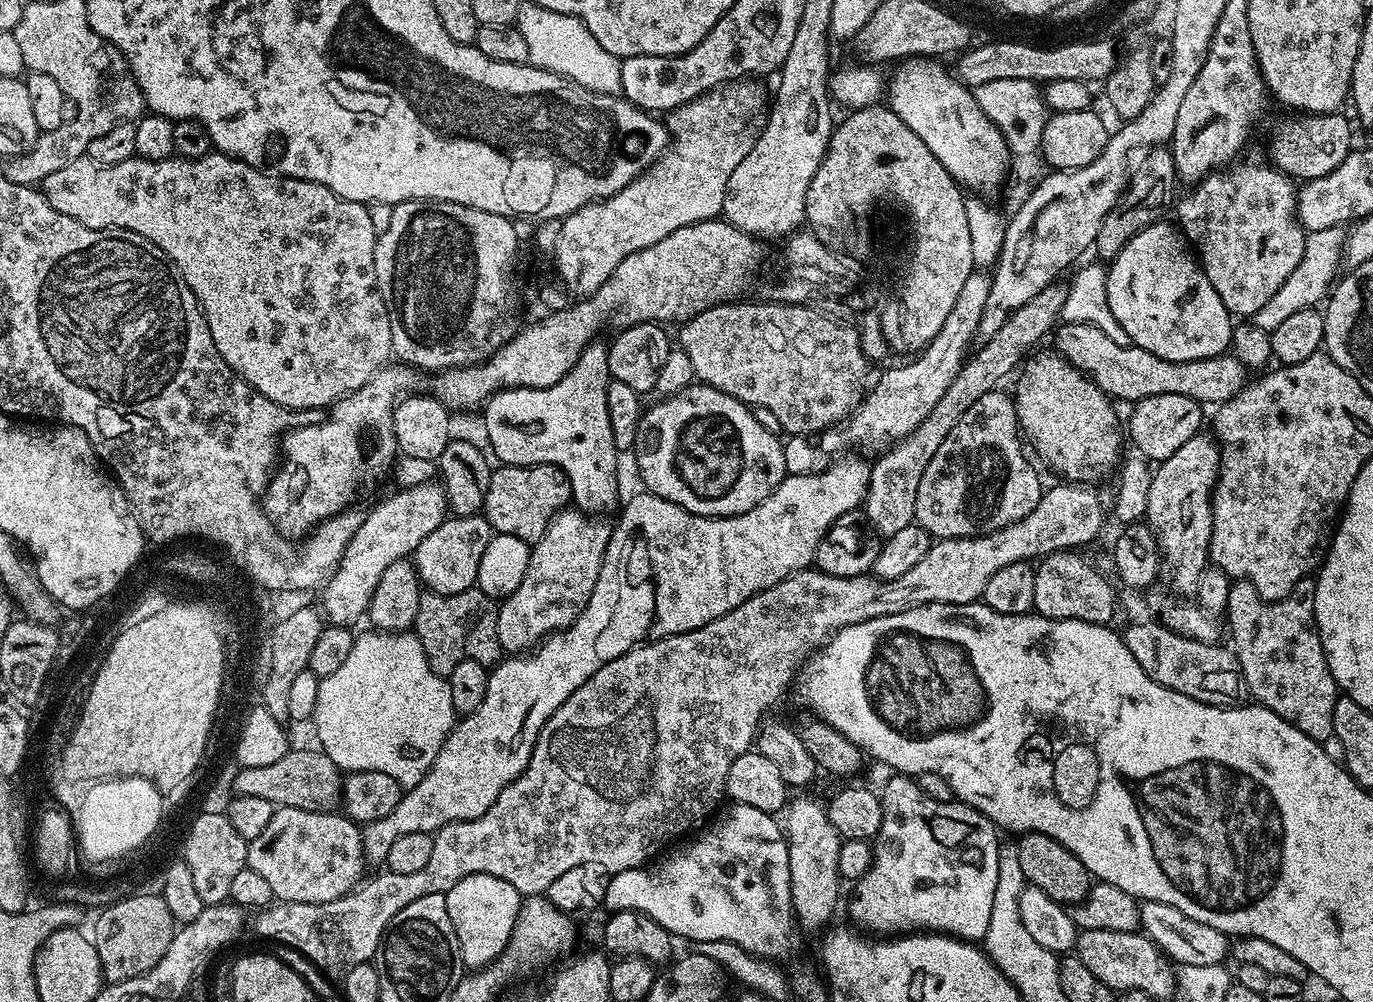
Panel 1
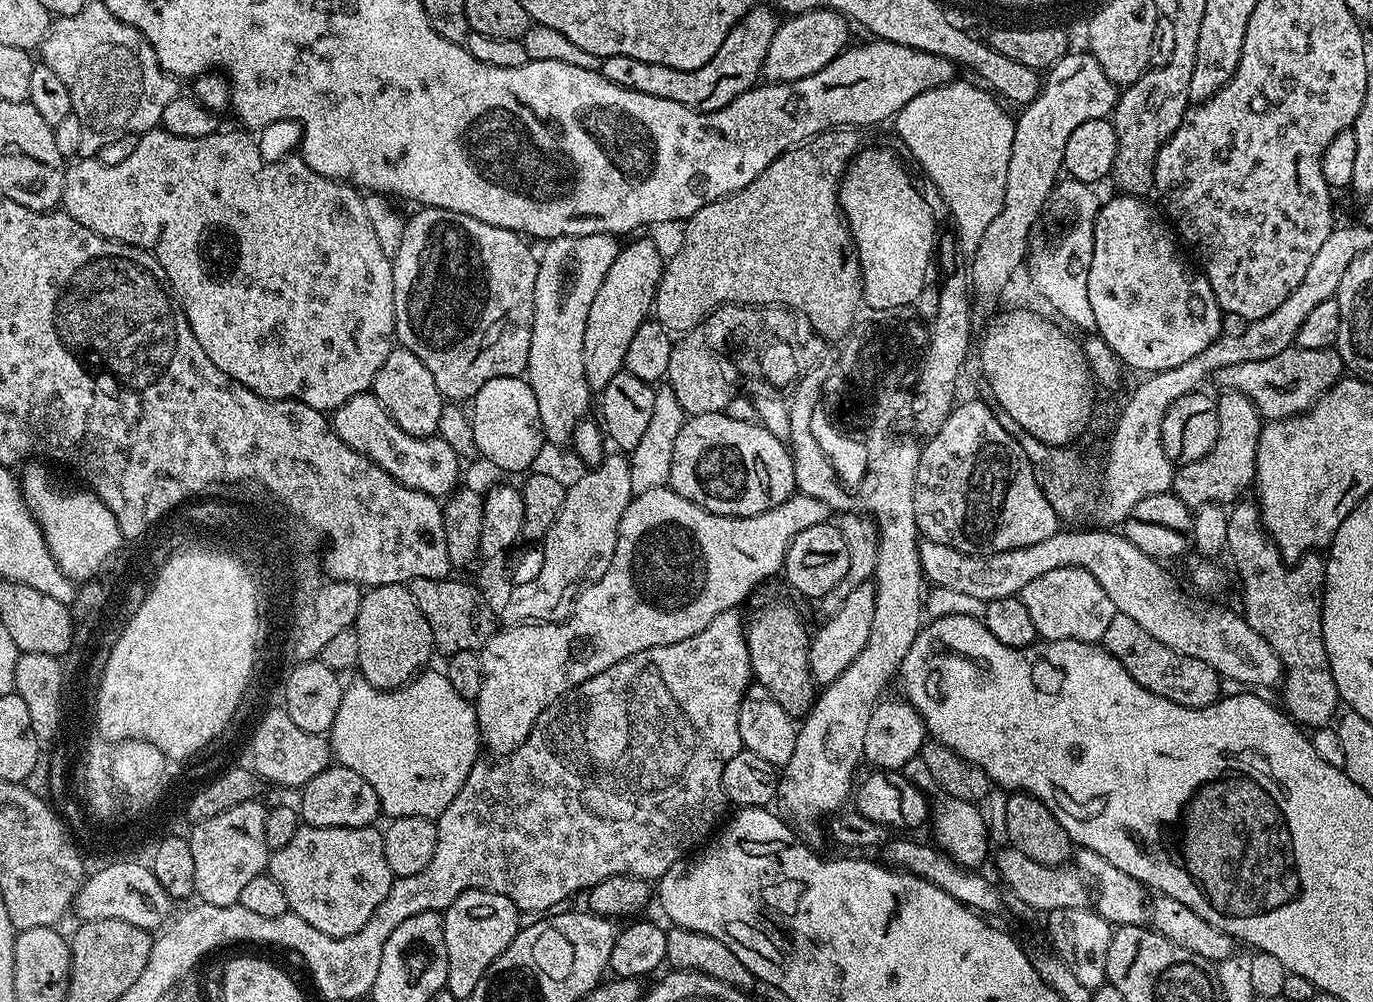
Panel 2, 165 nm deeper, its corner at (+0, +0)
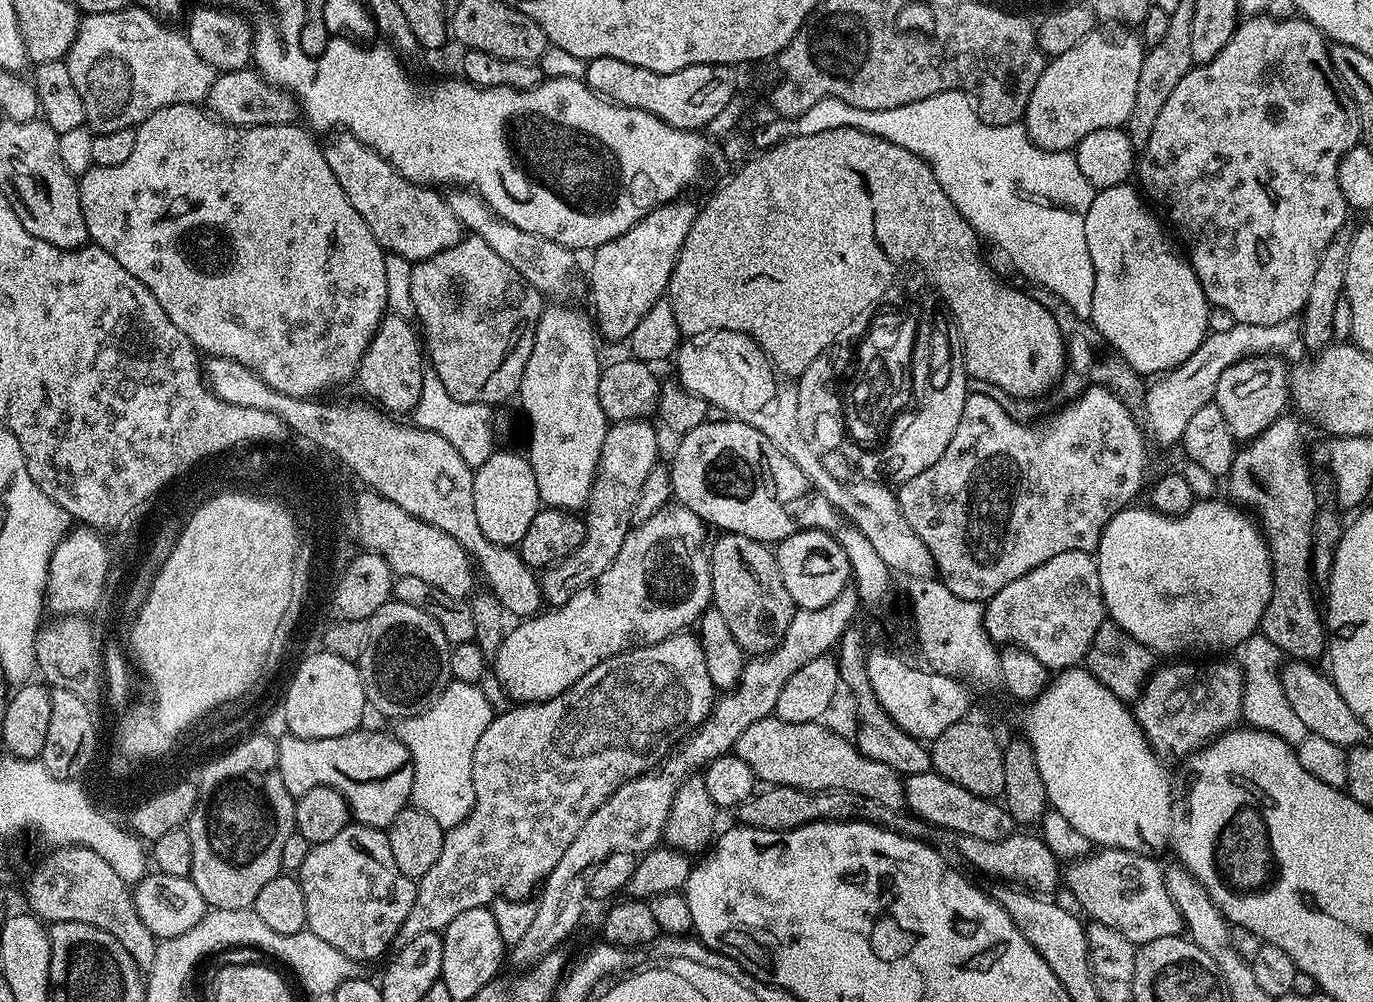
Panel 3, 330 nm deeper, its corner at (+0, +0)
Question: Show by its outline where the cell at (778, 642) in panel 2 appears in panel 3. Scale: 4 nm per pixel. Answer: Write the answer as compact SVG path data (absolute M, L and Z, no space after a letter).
M725 532L717 537L711 541L708 554L711 607L722 614L745 654L763 656L766 652L773 652L782 642L790 618L798 615L796 603L782 583L782 570L778 570L776 553L769 545L742 534Z

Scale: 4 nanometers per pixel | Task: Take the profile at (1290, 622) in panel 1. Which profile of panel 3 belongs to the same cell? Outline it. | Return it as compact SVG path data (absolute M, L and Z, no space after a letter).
M1285 414L1270 422L1262 434L1237 451L1226 477L1227 495L1241 509L1254 513L1272 559L1272 593L1259 631L1270 638L1281 653L1301 662L1316 662L1326 652L1326 624L1321 609L1320 612L1316 609L1316 596L1312 593L1312 523L1316 521L1318 503L1312 472L1304 457L1301 421L1291 415Z

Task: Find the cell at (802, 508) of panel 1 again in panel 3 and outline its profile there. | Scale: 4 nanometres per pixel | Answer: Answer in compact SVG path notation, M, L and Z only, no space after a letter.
M679 502L662 509L658 514L654 514L654 518L639 521L629 531L627 538L622 542L622 550L618 550L618 558L614 558L614 562L597 580L593 580L586 587L578 589L564 604L548 610L552 612L544 610L535 616L521 619L517 623L520 624L517 628L509 627L505 631L502 646L498 646L494 657L494 672L496 668L497 682L516 699L513 701L526 704L541 704L543 700L554 698L558 694L562 694L570 686L574 686L574 682L578 682L578 678L590 674L590 670L594 670L594 666L606 662L606 658L614 658L618 654L629 652L631 648L645 648L651 644L657 644L666 638L676 635L678 632L691 629L712 603L712 583L710 582L710 562L708 561L710 535L708 536L707 531L709 532L709 529L706 527L704 521L700 519L700 516L694 514L689 508L684 507Z

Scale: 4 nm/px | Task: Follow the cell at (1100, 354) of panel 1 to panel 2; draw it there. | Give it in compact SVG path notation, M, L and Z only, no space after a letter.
M1298 347L1282 350L1282 354L1274 354L1274 358L1262 358L1262 362L1238 362L1234 366L1222 366L1214 373L1214 380L1221 385L1221 389L1246 394L1250 402L1260 411L1265 421L1285 420L1291 416L1298 416L1306 412L1323 398L1323 396L1336 385L1336 381L1345 375L1346 369L1340 360L1340 353L1335 347L1322 350L1302 350Z

